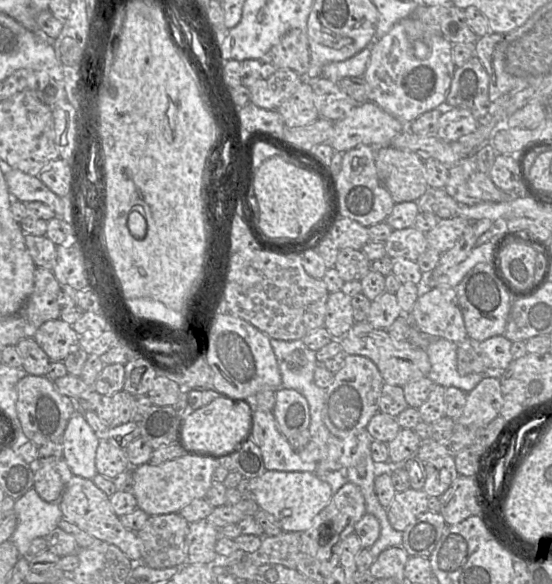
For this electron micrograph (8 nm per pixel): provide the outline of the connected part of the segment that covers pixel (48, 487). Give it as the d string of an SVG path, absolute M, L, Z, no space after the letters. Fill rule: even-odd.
M46 458L28 464L33 473L33 488L42 500L58 503L72 478L72 473L63 458Z

